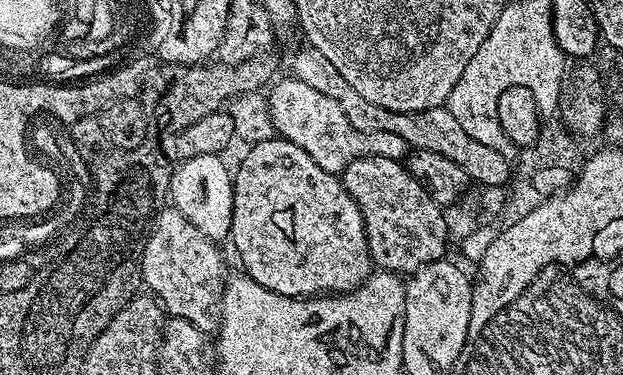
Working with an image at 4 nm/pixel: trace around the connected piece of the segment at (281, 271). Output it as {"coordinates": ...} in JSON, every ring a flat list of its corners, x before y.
{"coordinates":[[281,138,249,145,247,152,250,153,243,158,238,172,236,168,233,173,234,205,232,206,232,226,228,237,229,243,234,243,234,248,238,251,238,256,242,259,243,266,246,267,243,268,245,275,251,276,256,282,260,282,260,286,264,286,276,294,295,298,313,298,319,294,350,292,353,288,357,288,358,285,362,284,372,271,370,247,366,237,364,218,360,214,360,206,356,206,352,194,348,194,348,190,344,190,341,179,335,173,328,170,320,170,320,166,316,166,316,162,312,162,312,158,308,158,308,154,304,154,304,150,300,150,300,146]]}

